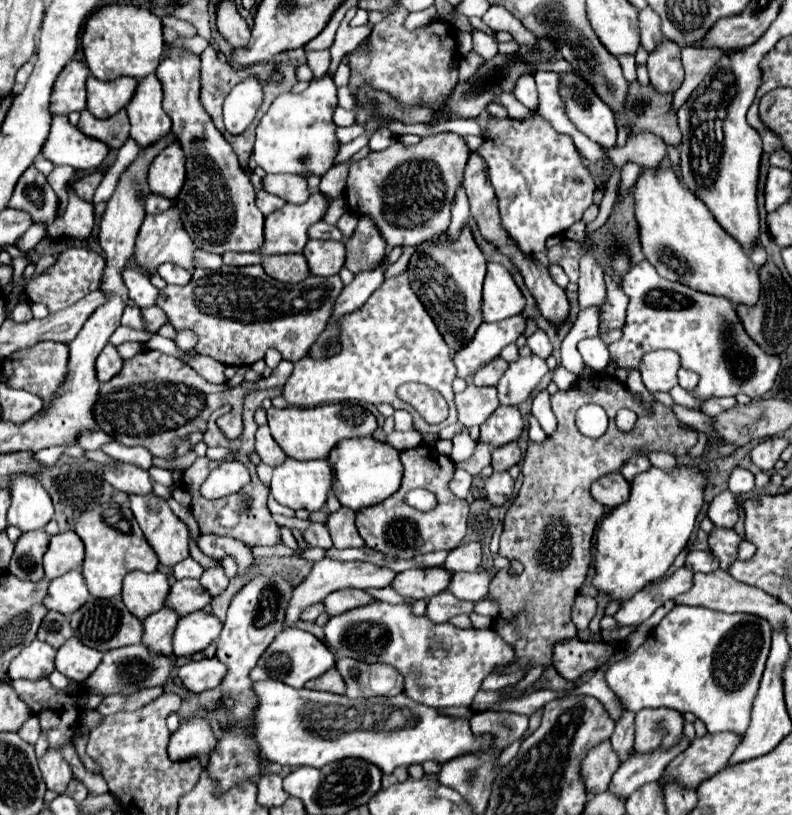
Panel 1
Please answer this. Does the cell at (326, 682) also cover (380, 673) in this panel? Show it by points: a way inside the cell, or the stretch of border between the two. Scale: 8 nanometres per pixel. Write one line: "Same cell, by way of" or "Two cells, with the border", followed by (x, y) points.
Two cells, with the border (335, 667), (337, 668), (337, 671), (340, 672), (342, 678), (344, 679), (344, 682), (346, 683), (345, 695)

